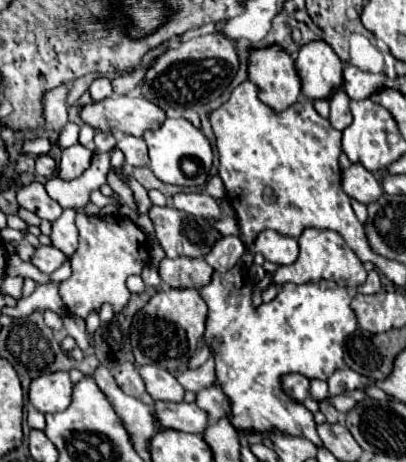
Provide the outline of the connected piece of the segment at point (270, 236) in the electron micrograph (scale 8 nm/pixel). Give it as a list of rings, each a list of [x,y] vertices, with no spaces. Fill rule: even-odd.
[[[262,231],[252,246],[254,253],[244,253],[240,258],[242,266],[249,268],[253,264],[253,258],[257,253],[262,253],[266,261],[278,263],[278,265],[290,265],[298,257],[298,241],[288,235],[278,235],[278,231]]]

